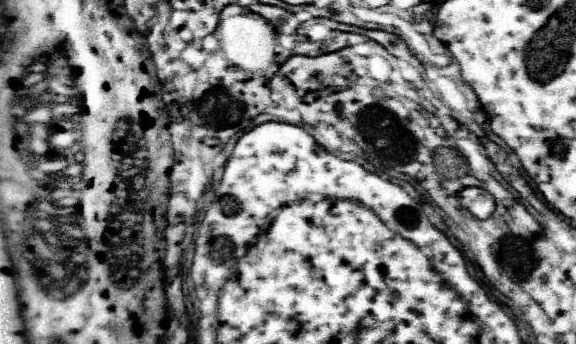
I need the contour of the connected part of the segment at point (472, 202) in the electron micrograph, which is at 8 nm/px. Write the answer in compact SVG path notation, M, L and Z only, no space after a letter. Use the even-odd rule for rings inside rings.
M475 187L463 189L459 193L459 203L463 209L471 211L477 219L487 219L495 211L495 199L491 197L491 193Z

